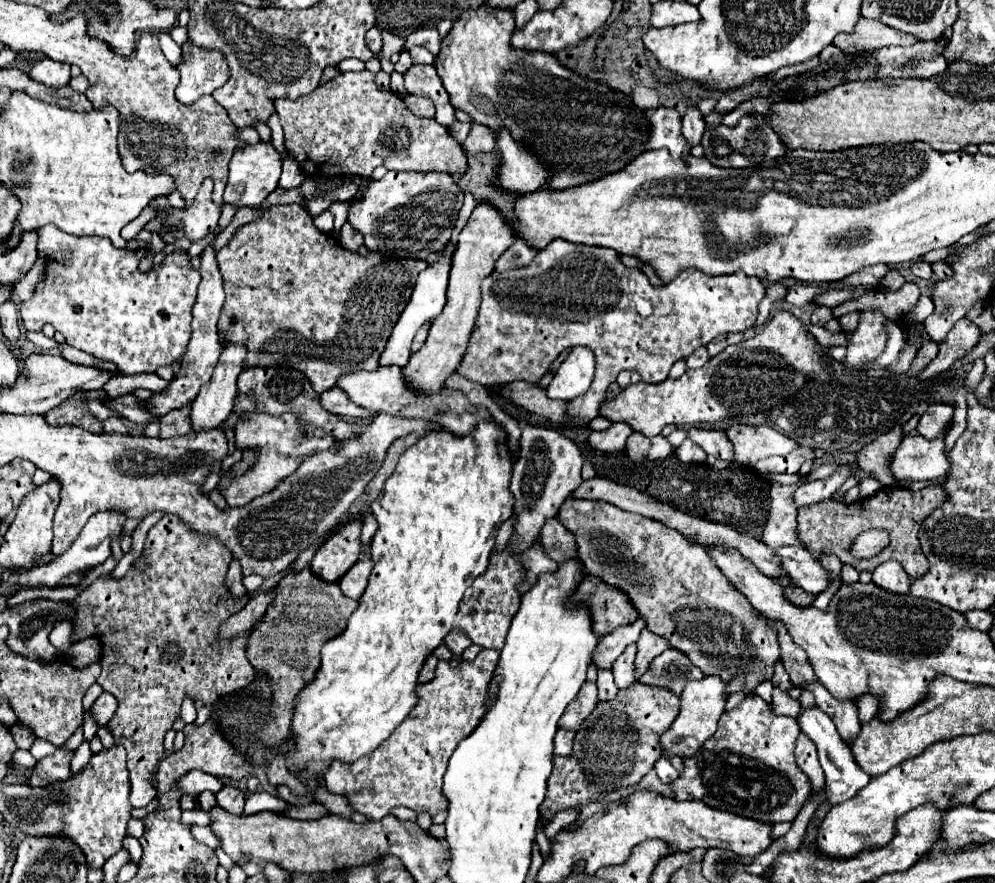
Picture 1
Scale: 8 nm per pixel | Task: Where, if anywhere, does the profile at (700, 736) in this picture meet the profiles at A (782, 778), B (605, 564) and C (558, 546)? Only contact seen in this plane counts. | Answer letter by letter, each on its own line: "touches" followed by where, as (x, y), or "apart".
A: touches (707, 739)
B: touches (719, 678)
C: apart

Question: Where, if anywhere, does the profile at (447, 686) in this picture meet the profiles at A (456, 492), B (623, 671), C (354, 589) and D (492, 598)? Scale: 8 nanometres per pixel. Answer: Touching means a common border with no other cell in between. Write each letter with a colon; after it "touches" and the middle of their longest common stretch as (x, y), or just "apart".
A: touches (386, 738)
B: apart
C: apart
D: touches (492, 648)

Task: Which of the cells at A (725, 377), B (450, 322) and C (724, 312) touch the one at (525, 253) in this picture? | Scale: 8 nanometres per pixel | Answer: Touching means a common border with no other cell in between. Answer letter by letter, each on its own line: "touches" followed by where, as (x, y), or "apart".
A: apart
B: touches (502, 252)
C: touches (516, 268)

